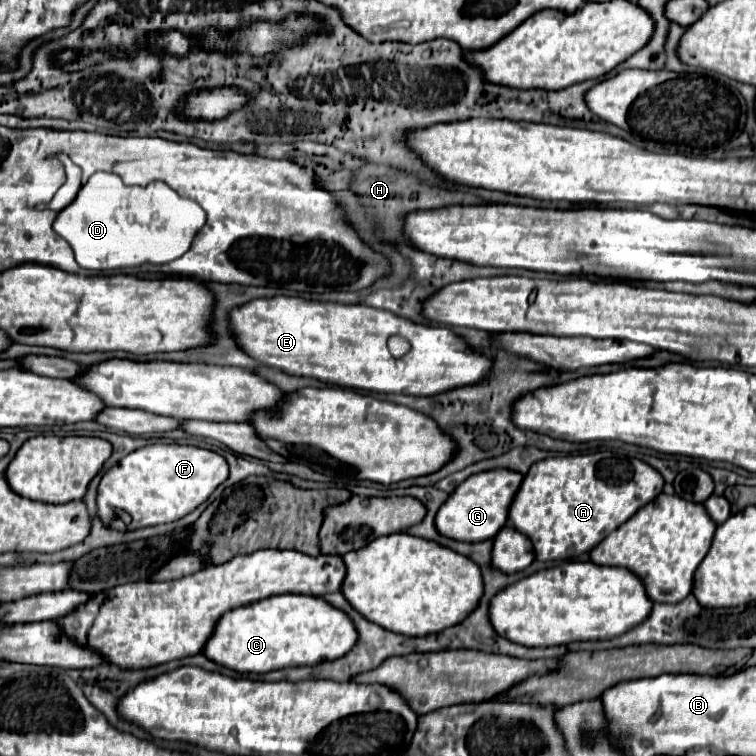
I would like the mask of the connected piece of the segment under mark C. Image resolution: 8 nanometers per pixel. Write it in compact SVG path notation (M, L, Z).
M275 595L223 615L203 655L237 673L267 673L341 659L355 647L357 639L359 631L351 617L323 597Z

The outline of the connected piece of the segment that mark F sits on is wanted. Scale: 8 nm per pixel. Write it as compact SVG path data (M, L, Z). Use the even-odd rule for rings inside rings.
M175 443L147 445L123 457L119 465L111 467L103 475L97 493L97 515L105 525L121 531L171 523L197 509L201 503L205 503L207 497L223 481L227 481L227 477L229 465L225 457L215 451ZM125 513L129 513L131 517L127 527Z

